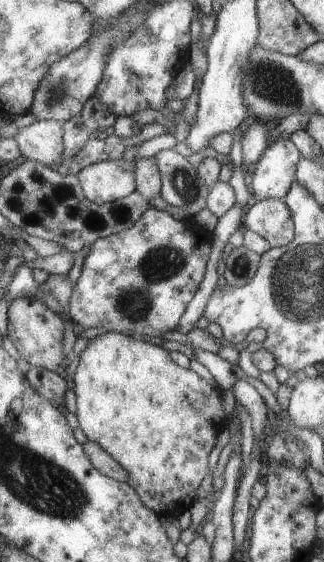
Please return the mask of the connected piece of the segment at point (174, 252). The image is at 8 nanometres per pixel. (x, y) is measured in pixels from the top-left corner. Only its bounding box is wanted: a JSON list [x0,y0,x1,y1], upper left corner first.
[66,207,214,338]

